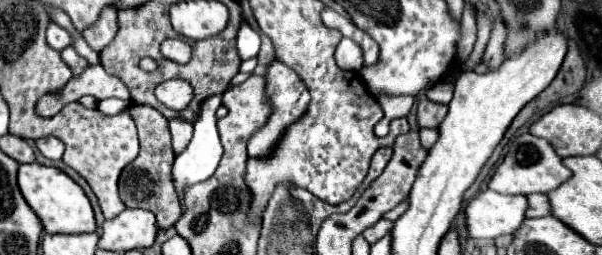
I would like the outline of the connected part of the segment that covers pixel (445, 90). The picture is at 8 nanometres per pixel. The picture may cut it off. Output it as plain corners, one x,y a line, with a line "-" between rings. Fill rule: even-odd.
439,83
433,89
429,89
429,93
427,93
429,101
443,103
443,105
447,105
451,101
451,97
453,97
453,85
451,83

